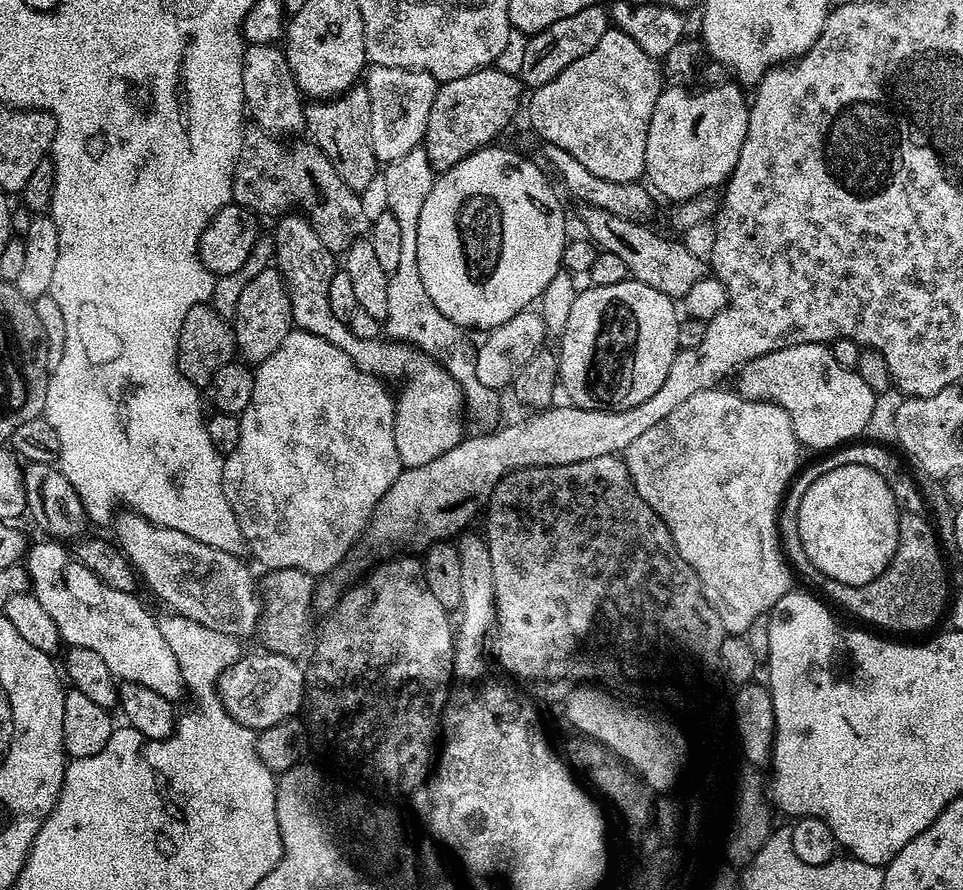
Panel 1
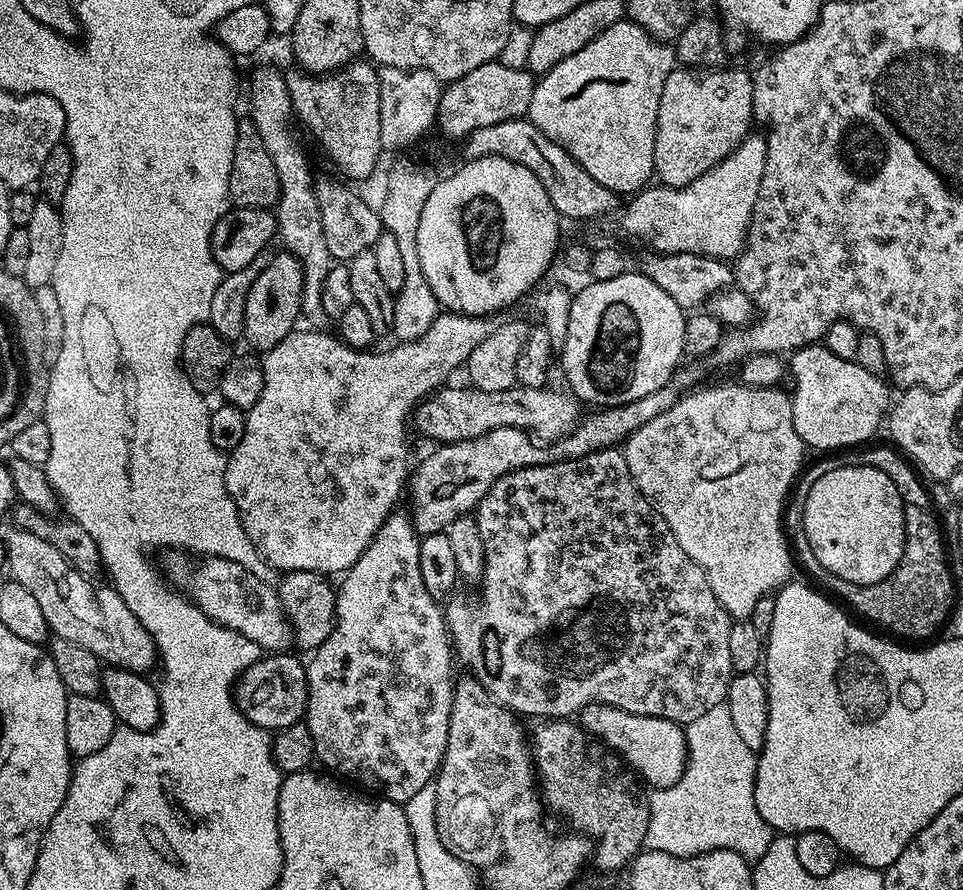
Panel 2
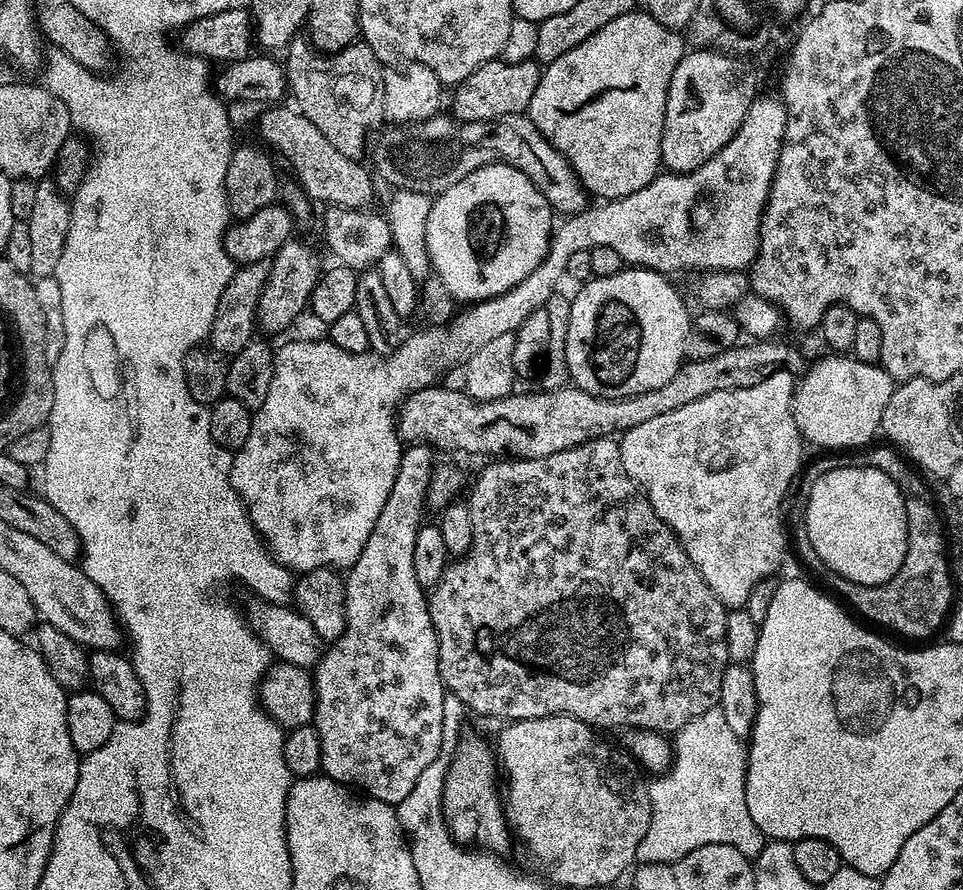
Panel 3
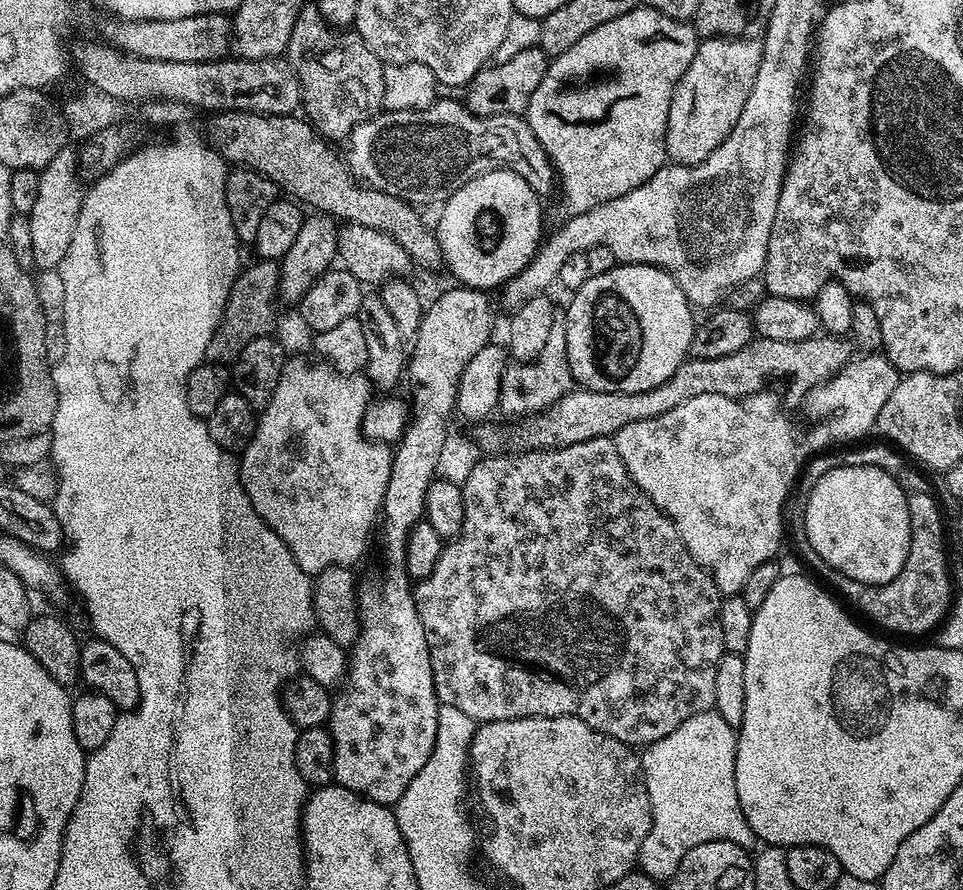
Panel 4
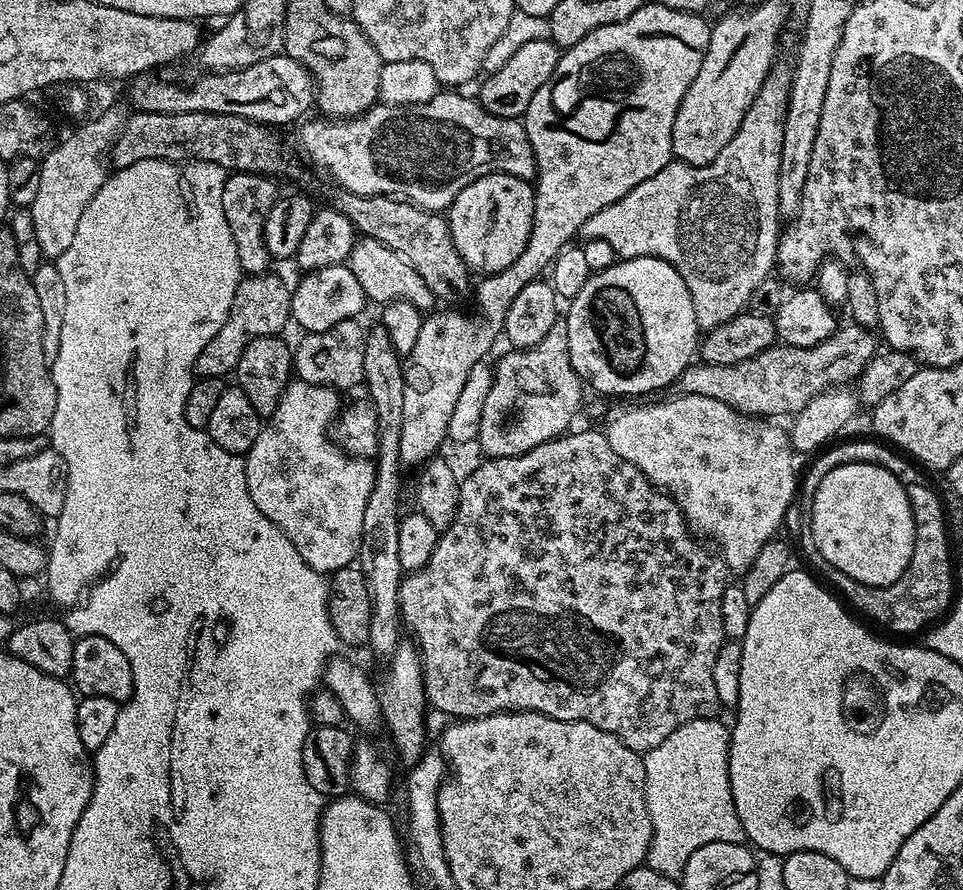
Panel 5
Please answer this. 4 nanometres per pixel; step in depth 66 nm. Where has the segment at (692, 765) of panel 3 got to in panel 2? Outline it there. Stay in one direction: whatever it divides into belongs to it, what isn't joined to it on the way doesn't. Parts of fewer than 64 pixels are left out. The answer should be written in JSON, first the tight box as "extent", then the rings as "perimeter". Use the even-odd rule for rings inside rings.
{"extent":[644,703,774,862],"perimeter":[[[727,703],[713,706],[684,728],[688,761],[674,786],[647,793],[648,825],[644,848],[675,856],[697,856],[714,850],[730,850],[755,862],[766,854],[774,839],[772,827],[754,806],[757,753],[742,742],[730,719]]]}

